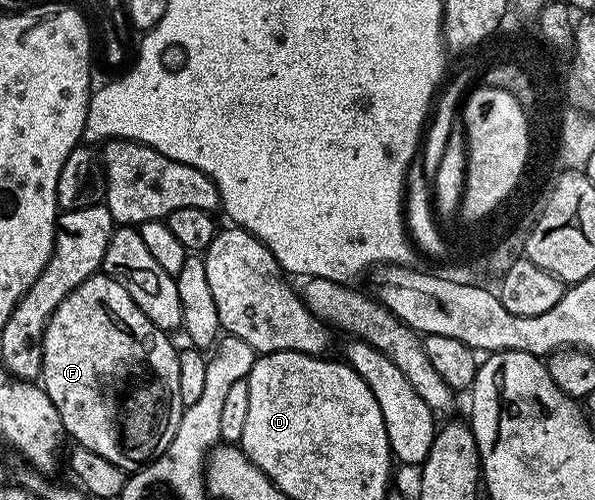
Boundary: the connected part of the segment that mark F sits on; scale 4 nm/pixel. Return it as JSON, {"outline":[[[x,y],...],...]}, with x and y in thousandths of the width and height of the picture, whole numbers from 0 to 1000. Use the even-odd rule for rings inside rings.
{"outline":[[[173,546],[153,550],[145,562],[138,562],[138,570],[131,570],[131,578],[118,584],[111,602],[104,602],[104,610],[97,610],[97,618],[91,618],[71,674],[71,722],[74,728],[67,740],[67,758],[84,802],[91,802],[91,818],[97,818],[97,834],[104,842],[109,864],[119,876],[123,870],[133,892],[165,906],[165,914],[178,914],[178,922],[185,922],[192,930],[210,938],[229,938],[244,926],[255,924],[262,912],[277,902],[286,890],[286,882],[292,882],[292,866],[299,858],[299,842],[311,812],[303,804],[299,786],[299,694],[294,694],[282,678],[287,678],[284,664],[259,650],[252,642],[252,634],[245,634],[245,626],[239,626],[239,618],[232,618],[232,610],[225,610],[225,594],[218,594],[218,586],[212,586],[212,578],[205,578],[205,570],[198,570],[198,562],[192,562],[183,550]]]}

